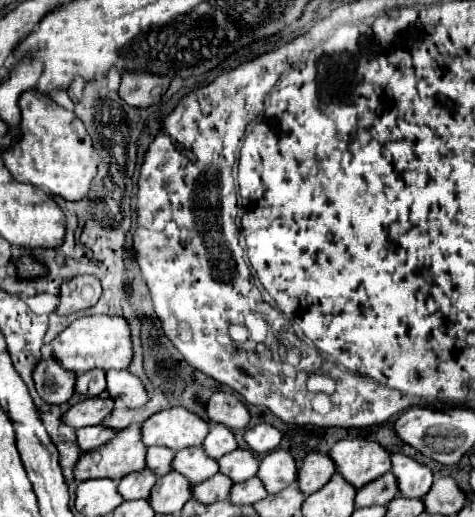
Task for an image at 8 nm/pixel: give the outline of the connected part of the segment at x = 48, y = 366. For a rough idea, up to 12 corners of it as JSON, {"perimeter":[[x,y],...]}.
{"perimeter":[[48,354],[32,372],[38,396],[64,404],[76,374]]}

